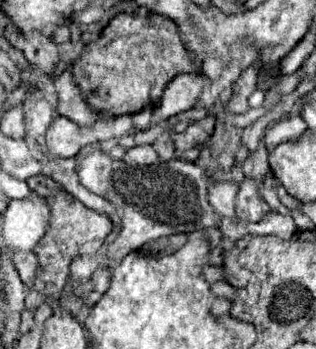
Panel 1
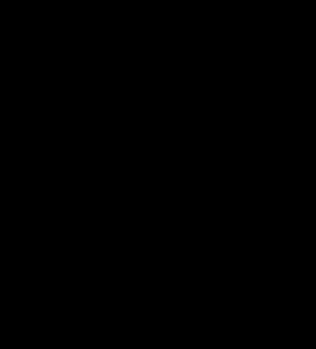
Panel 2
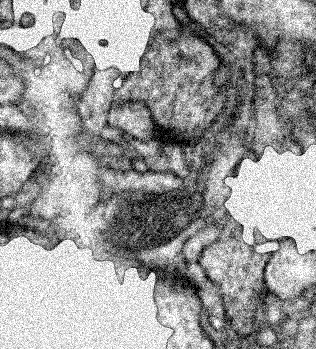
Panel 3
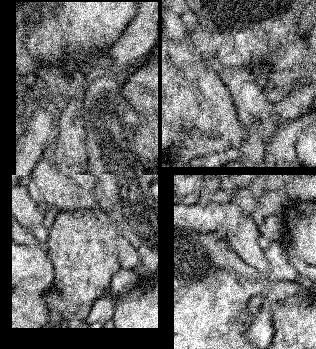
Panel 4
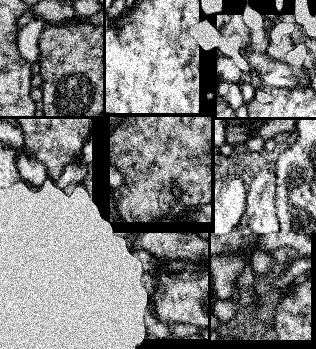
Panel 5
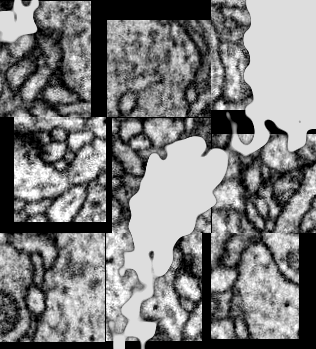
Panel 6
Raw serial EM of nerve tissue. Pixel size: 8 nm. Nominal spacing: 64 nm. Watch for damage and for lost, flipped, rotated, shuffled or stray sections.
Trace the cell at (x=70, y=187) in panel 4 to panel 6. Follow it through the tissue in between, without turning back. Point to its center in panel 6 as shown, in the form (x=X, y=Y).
(x=231, y=195)

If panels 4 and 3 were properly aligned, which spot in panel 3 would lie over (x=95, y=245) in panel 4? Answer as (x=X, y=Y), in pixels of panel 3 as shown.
(x=224, y=241)

